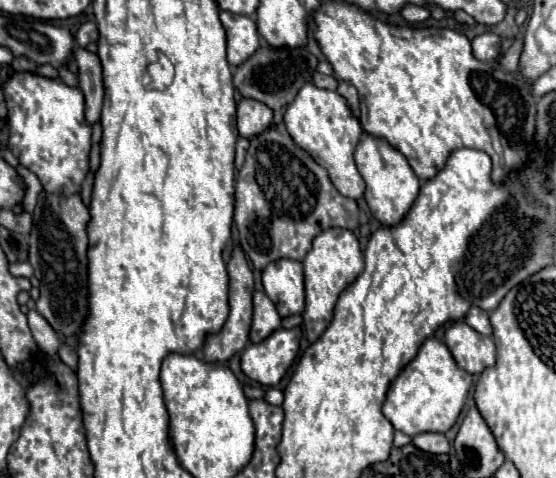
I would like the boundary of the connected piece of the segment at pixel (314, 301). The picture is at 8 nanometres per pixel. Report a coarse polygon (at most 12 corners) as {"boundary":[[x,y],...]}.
{"boundary":[[328,228],[302,260],[312,344],[364,268],[350,230]]}

